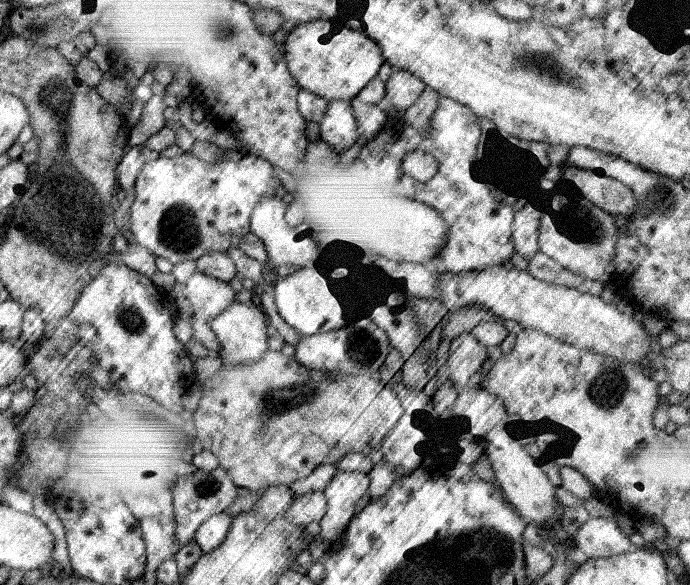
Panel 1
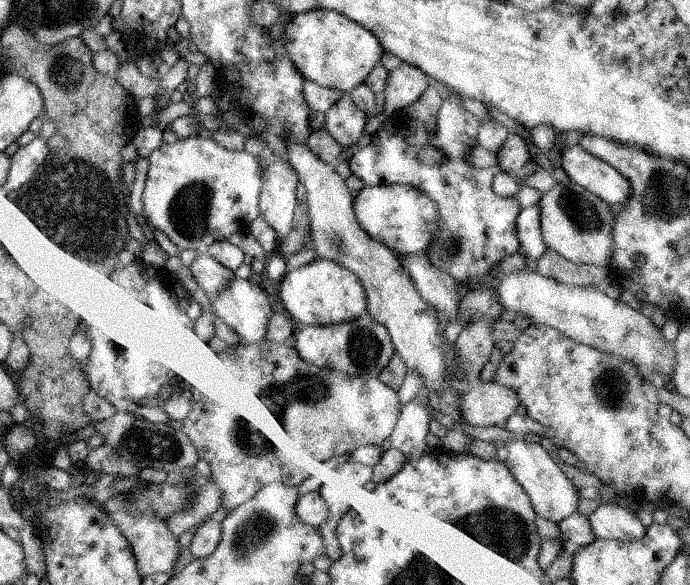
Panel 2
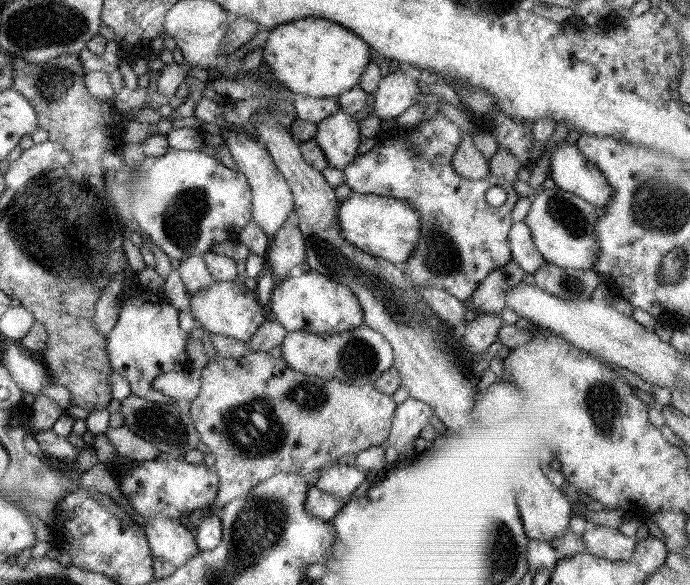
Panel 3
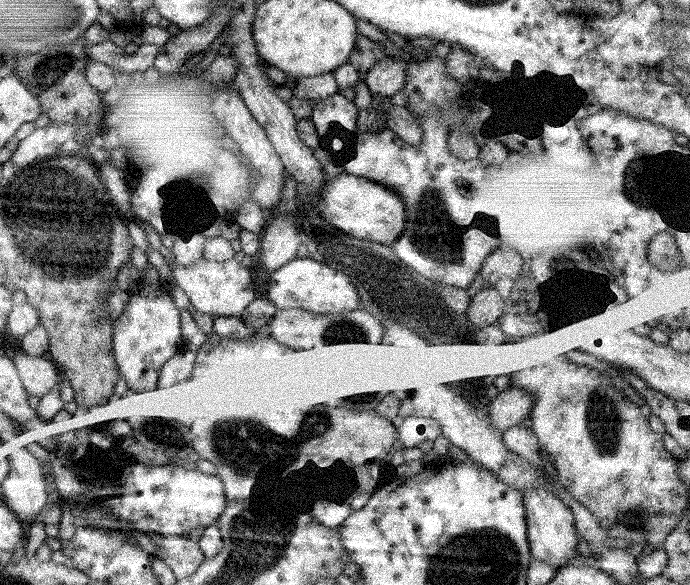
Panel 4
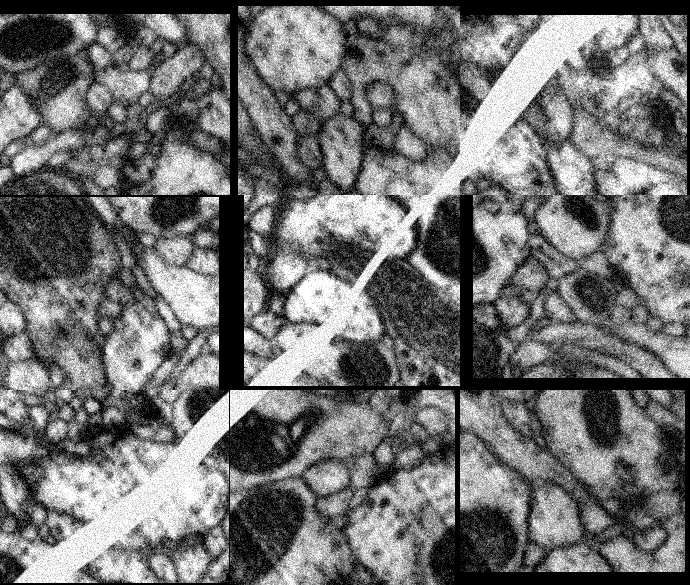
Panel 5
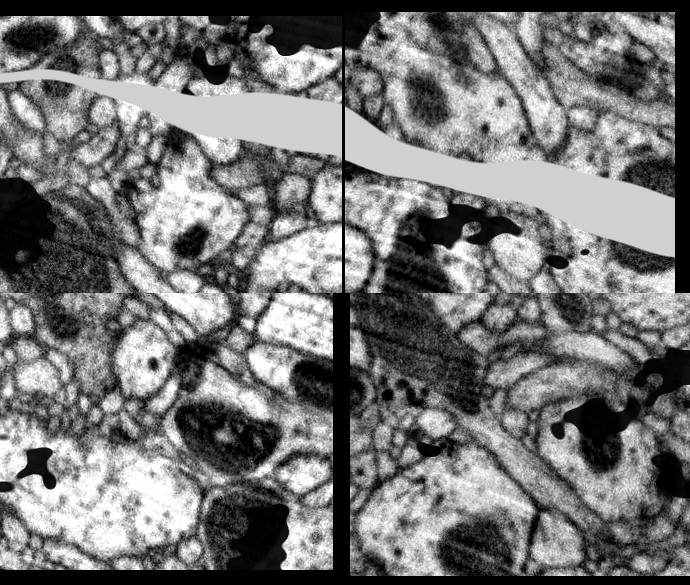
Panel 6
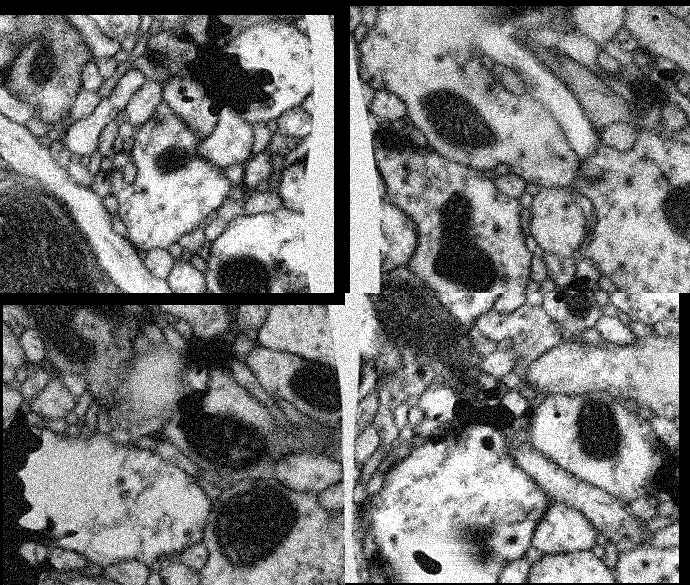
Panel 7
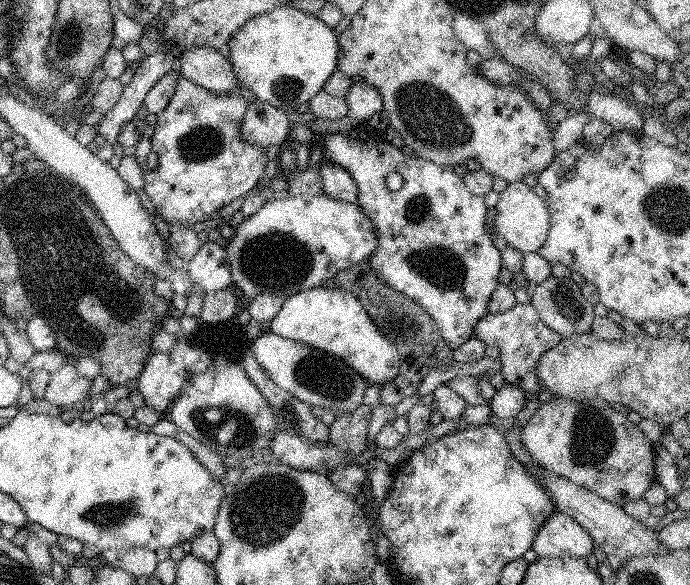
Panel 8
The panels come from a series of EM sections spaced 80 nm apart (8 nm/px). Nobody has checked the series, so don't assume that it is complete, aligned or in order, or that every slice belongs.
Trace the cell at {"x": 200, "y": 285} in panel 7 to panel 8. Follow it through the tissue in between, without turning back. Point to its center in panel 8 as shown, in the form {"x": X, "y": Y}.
{"x": 210, "y": 269}

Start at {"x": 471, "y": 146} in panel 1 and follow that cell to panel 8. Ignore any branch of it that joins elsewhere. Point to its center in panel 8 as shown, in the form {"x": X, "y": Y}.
{"x": 433, "y": 245}

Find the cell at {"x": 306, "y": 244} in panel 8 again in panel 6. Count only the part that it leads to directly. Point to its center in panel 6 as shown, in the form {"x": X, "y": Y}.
{"x": 290, "y": 278}

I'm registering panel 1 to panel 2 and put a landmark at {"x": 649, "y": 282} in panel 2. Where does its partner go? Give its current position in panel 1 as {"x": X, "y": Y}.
{"x": 644, "y": 288}

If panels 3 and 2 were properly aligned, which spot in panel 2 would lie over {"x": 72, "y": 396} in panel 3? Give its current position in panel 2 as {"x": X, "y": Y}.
{"x": 55, "y": 420}

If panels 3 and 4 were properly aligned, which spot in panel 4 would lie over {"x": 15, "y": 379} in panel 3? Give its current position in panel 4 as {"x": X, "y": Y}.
{"x": 14, "y": 376}

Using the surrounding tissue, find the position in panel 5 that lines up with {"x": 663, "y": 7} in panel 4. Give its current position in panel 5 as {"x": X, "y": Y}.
{"x": 675, "y": 46}

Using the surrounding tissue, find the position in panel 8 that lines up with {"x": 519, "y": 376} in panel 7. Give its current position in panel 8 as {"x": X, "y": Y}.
{"x": 516, "y": 379}

